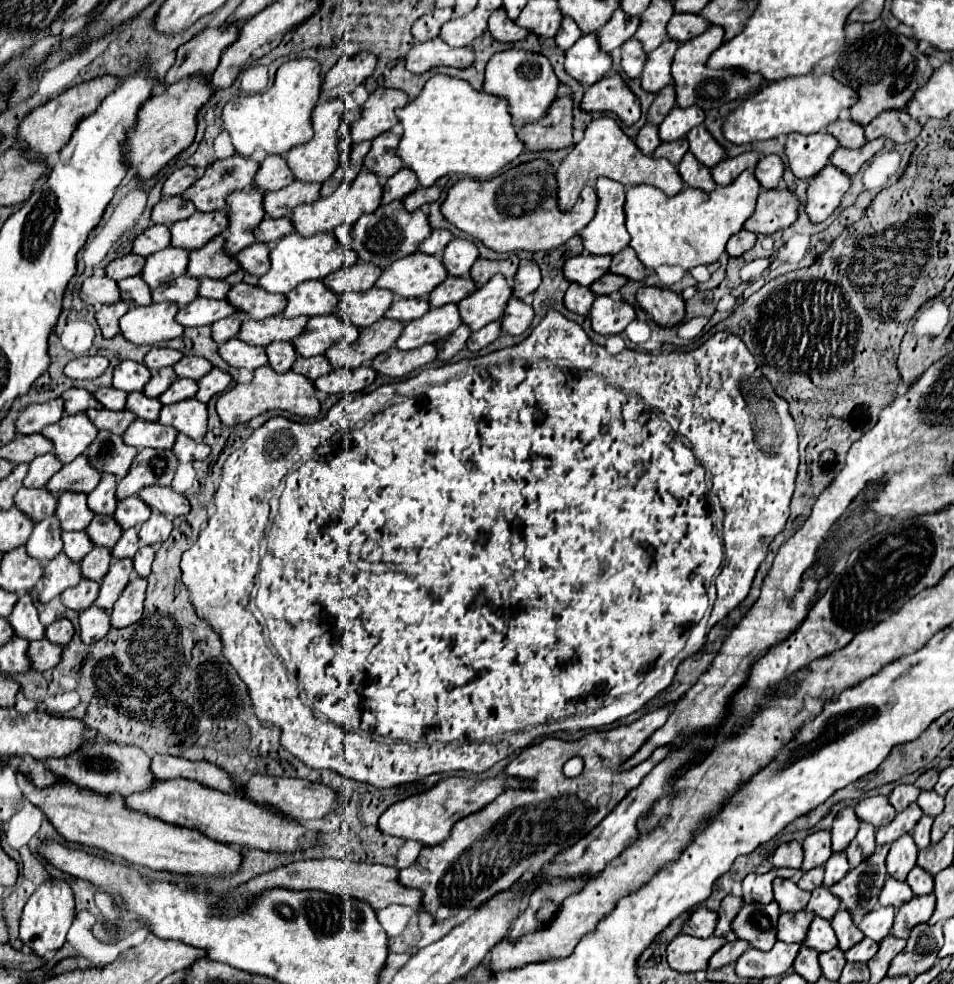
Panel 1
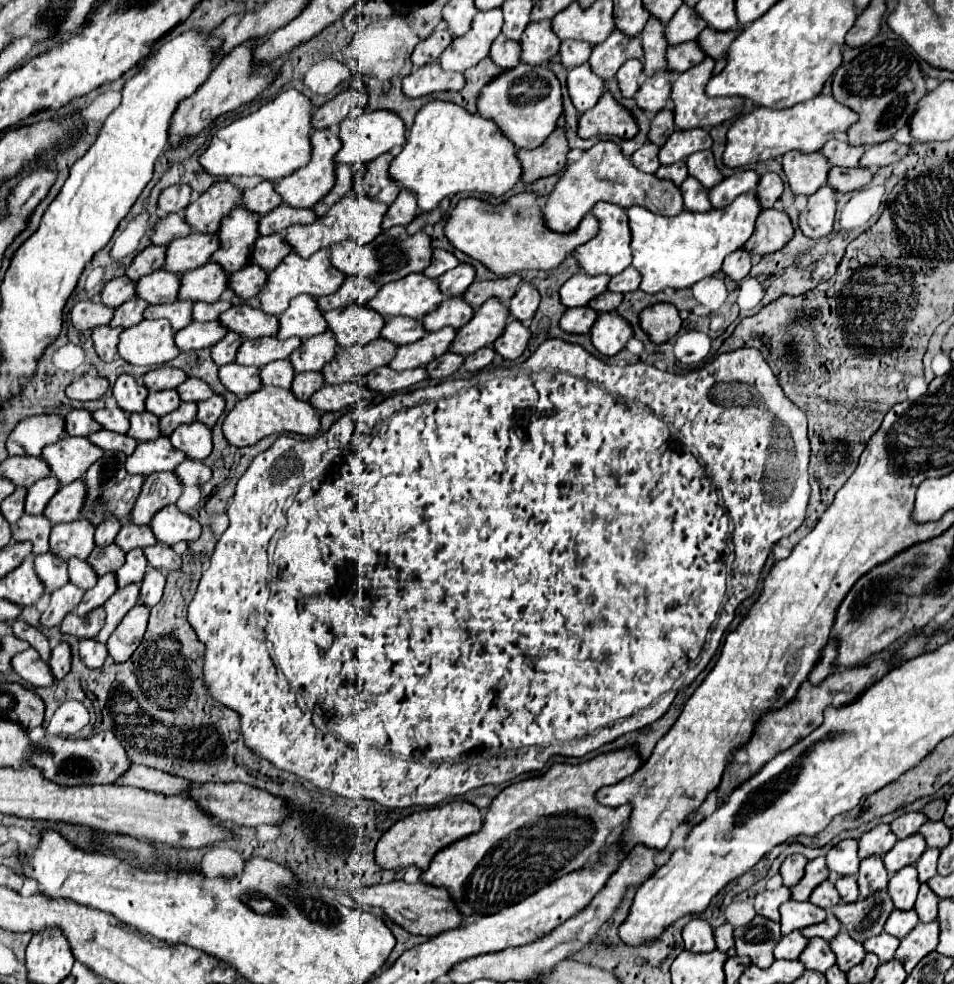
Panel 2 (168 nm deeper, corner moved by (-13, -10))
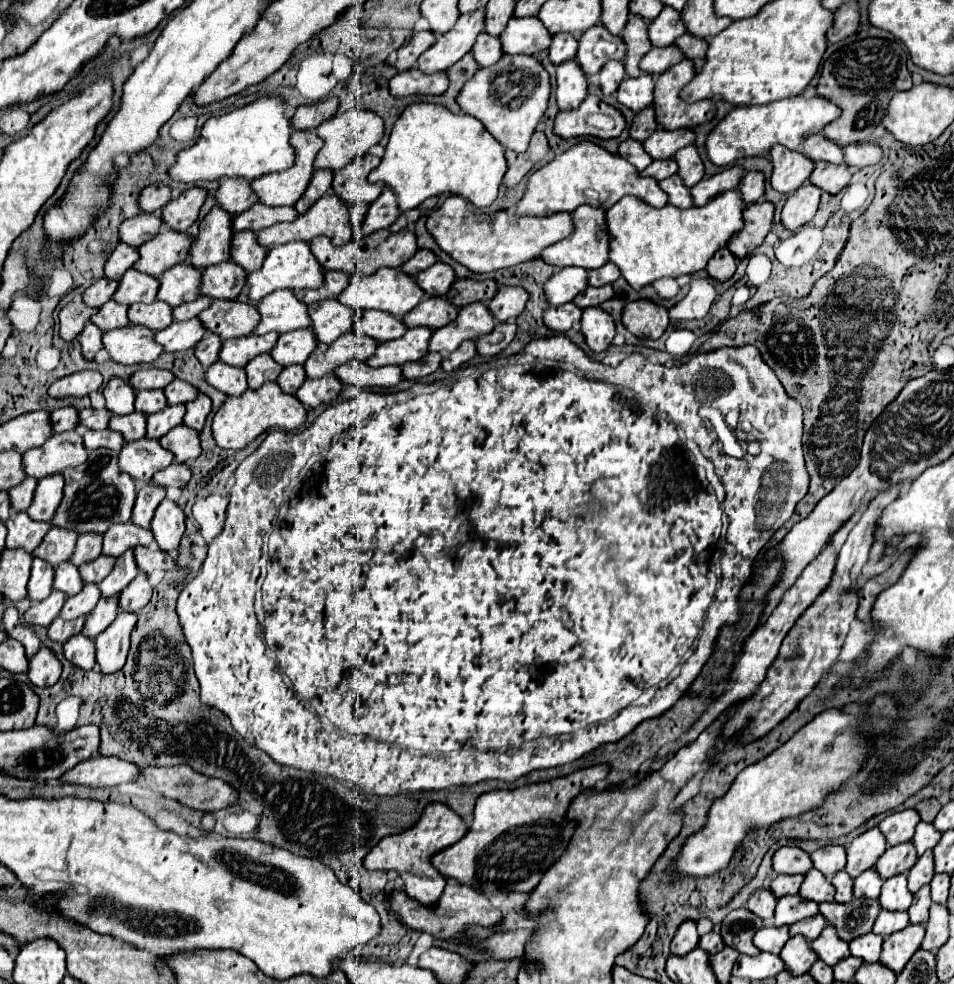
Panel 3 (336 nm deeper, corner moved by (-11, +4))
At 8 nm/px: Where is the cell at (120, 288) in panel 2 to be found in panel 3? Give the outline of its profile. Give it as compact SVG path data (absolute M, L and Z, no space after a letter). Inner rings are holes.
M103 276L103 278L99 278L93 286L89 286L89 288L83 292L83 302L89 304L89 306L97 306L97 308L101 308L107 300L113 298L117 286L119 286L119 282L115 282L115 280L107 280L107 278Z

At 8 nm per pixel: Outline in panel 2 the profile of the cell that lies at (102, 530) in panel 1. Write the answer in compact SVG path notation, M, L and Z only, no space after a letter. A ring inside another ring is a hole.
M109 544L105 546L105 550L93 550L87 558L87 564L95 570L97 576L105 576L109 572L117 572L125 562L125 554L121 554L121 550L117 550L117 546Z

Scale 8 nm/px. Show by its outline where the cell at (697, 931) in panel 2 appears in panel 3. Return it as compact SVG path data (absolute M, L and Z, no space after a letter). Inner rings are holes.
M685 920L679 926L679 930L677 930L677 934L675 934L673 942L671 942L671 954L679 954L679 956L689 954L693 948L697 948L697 944L699 944L697 924L693 920L689 920L689 922Z

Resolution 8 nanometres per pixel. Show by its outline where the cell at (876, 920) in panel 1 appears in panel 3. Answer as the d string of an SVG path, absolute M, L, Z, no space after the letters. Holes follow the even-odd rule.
M869 932L867 936L859 936L851 940L849 948L853 956L861 956L865 962L877 962L883 948L883 936L875 936L873 932Z

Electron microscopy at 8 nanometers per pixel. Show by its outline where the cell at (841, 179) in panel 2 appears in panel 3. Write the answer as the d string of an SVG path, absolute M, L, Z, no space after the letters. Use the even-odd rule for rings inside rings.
M815 162L815 172L809 176L807 182L819 186L821 190L825 190L829 194L837 194L843 186L847 186L851 176L853 176L851 168L847 168L845 164L835 166L835 164Z

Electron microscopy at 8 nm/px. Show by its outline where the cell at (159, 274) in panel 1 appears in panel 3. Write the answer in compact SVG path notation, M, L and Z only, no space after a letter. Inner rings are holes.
M129 268L125 276L119 280L119 288L115 292L115 300L121 304L135 304L135 302L151 302L155 300L155 292L159 290L159 280L155 276L147 276L143 272L135 272L135 268Z

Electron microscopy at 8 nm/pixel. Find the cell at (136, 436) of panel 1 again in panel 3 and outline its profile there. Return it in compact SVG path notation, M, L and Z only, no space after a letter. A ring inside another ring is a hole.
M135 440L135 444L125 444L119 454L119 468L135 480L151 480L153 474L167 464L173 456L159 444L159 440Z

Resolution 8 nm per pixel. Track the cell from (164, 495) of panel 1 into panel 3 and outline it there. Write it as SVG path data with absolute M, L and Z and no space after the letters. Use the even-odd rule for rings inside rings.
M163 500L155 510L151 528L159 548L171 552L179 546L179 540L185 532L185 514L173 500Z

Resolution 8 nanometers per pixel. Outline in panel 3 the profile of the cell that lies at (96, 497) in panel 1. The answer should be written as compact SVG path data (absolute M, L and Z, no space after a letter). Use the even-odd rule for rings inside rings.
M87 532L87 534L79 536L75 554L71 556L71 562L75 566L81 566L83 562L89 562L89 560L97 558L99 552L101 552L101 544L103 544L103 538L99 536L99 532Z

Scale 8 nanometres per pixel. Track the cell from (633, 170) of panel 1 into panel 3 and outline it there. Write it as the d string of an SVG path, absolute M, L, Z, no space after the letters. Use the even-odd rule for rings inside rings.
M583 140L573 144L567 152L539 168L529 178L527 190L517 204L517 214L551 216L555 212L573 212L581 204L591 204L607 210L627 194L639 196L655 208L663 208L667 204L667 196L663 196L663 190L659 188L657 180L639 176L639 170L633 168L633 164L629 164L627 160L623 160L619 154L613 154L603 146L597 146L595 142Z

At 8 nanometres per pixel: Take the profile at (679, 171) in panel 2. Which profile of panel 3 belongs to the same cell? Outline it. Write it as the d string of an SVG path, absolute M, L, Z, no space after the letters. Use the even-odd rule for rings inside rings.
M653 160L641 176L653 176L657 180L665 180L667 176L673 176L677 172L677 162L675 160Z

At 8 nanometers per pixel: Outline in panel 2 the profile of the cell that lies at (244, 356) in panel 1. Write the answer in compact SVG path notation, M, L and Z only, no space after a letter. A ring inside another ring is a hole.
M235 362L219 368L219 380L229 392L233 392L239 398L249 396L261 388L259 368L255 368L255 366L243 368L243 366L237 366Z

